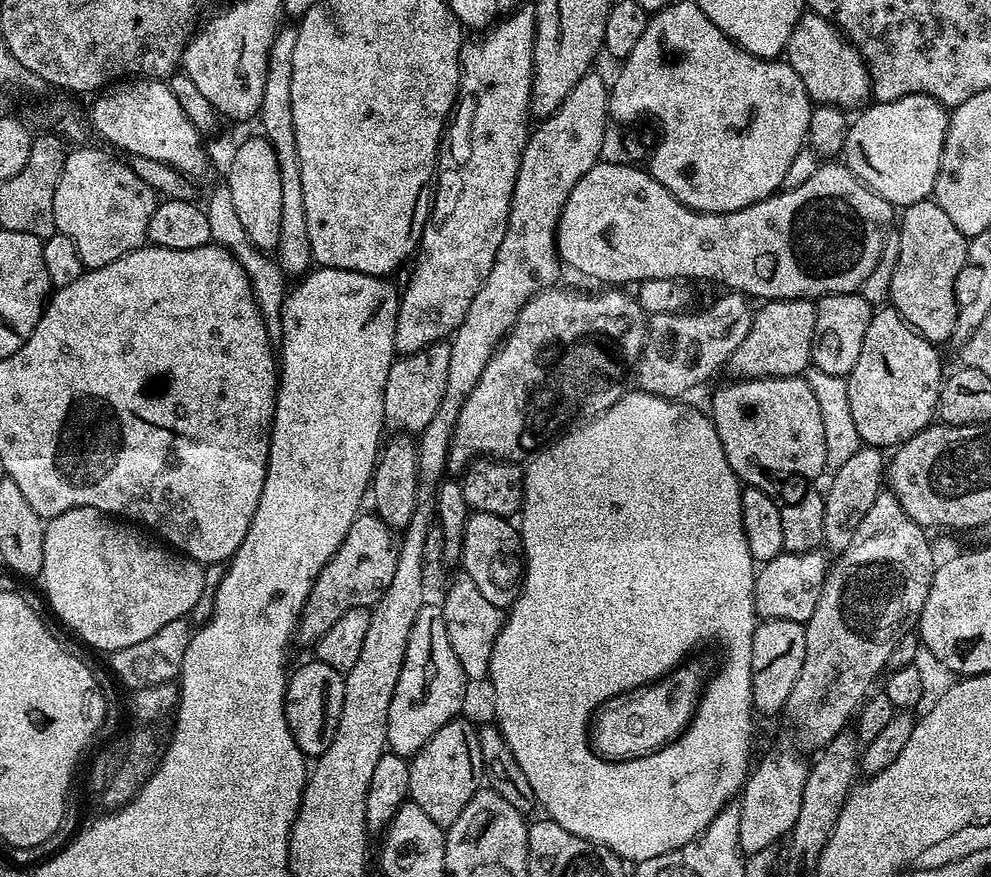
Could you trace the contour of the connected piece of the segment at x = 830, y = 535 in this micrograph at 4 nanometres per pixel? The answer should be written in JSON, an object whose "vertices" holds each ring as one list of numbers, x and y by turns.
{"vertices":[[862,446,847,462,842,462,832,473,832,481,824,492,826,519,822,525,824,531,823,547,829,553,839,554,850,546,854,530,862,523,862,518,874,506,874,498,882,491,886,480,886,456,881,449]]}

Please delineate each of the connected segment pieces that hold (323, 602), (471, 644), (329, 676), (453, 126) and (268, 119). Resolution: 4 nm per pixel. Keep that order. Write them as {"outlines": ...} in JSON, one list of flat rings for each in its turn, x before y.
{"outlines":[[[361,511,354,518,347,538,342,541,340,548,332,556,326,566,322,566,316,575,314,586,310,590,304,611,300,613,298,625,298,640,308,646,316,641,346,614,346,610,355,608,371,609,386,594,386,586,394,578,394,566,398,566,398,536,391,526,382,522,375,511]],[[460,574,448,588,442,599,444,617,446,618,446,634,450,634,450,646,454,646,454,654,462,666,465,677,469,681,484,680,488,675,488,663,492,657,492,647,504,625,505,609,494,606,494,602,486,602,482,598,482,590,474,586,467,576]],[[309,659,309,664,293,671,288,678,288,689,284,699,286,722,294,734,294,742,303,750,305,757,321,756,334,742,338,730,338,718,344,705,344,677,338,670,326,666,318,659]],[[521,3,512,9,503,18,496,21,498,25,498,42,502,44,502,38,506,36,506,48,500,50,496,58,486,58,482,54,482,37,477,35,469,39,460,49,460,94,456,97,455,109,446,125,444,139,440,141,440,154,436,162,436,174,434,177,434,195,430,201,430,215,428,223,424,225,424,233,420,239,420,247,415,253,416,265,412,268,412,277,408,280,408,289,403,289,400,297,400,309,396,315,396,352,407,354,417,352,431,344,439,344,447,341,455,332,456,327,466,318,466,310,470,310,470,302,474,302,474,294,479,290,480,283,490,274,490,266,494,266,494,258,498,254,498,246,502,246,502,238,506,238,506,226,510,214,510,202,514,194,514,182,518,178,520,169,520,156,524,153,524,147,528,145,530,135,530,113,532,110,532,78,536,71,536,9,531,3]],[[281,27,270,46,266,70,266,90,262,92,262,106,258,121,264,129,262,135,269,140,278,158,278,174,282,178,282,231,274,256,285,277,299,278,313,267,310,234,306,234,306,202,302,202,302,166,298,162,298,146,294,138,294,118,290,106,290,74,294,74,294,46,298,42,296,28]]]}

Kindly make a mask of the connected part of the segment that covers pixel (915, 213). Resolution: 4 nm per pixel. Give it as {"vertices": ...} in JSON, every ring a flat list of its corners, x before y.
{"vertices":[[929,198,922,202,914,202,909,208,903,209,902,215,898,220,898,231,900,233,900,249,898,250,898,266,894,266,894,278,890,282,890,304,899,312,900,316,906,323,914,329,920,336,925,336,927,340,937,346,943,345,942,342,951,341,952,331,954,330,954,322,956,321,956,283,958,282,958,274,962,270,962,266,968,257,968,241,969,237,964,236,958,230,958,226,954,226,954,222,950,222,950,217,942,210,942,206,936,204,935,199]]}

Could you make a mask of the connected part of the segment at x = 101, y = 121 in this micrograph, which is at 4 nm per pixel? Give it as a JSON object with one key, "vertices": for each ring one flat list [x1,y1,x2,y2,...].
{"vertices":[[128,78,105,87,96,98,90,124,109,140,113,149,121,148,116,150,128,152,129,157,158,158,158,162,174,166,189,178,197,178,207,170,208,152,200,141,202,133,186,118,186,110,178,106,178,98,174,98,163,79]]}

